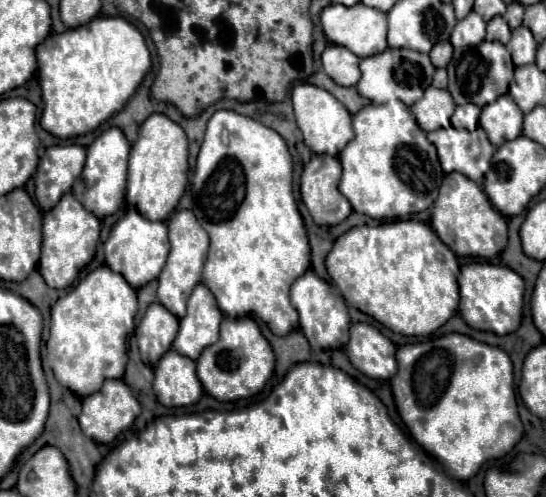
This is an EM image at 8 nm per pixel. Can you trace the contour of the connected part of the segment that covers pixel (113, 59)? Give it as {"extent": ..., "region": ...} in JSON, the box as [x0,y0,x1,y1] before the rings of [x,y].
{"extent":[36,16,152,138],"region":[[[98,16],[86,26],[50,34],[38,45],[36,58],[44,100],[40,126],[56,138],[74,138],[96,130],[126,106],[152,66],[142,34],[120,16]]]}

